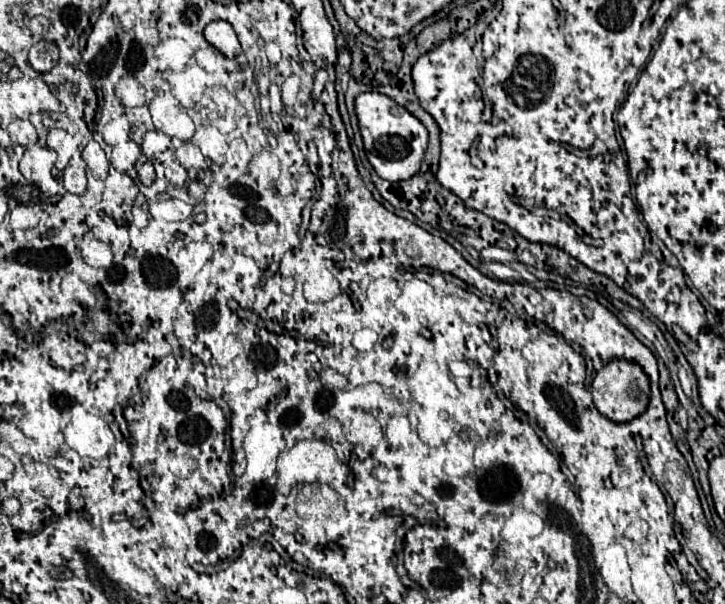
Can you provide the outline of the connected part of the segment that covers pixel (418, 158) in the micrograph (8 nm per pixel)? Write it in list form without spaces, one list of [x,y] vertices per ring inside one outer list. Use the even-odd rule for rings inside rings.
[[[364,92],[356,98],[356,116],[364,138],[366,158],[380,178],[400,182],[412,178],[420,170],[428,148],[428,130],[404,106],[380,92]]]

